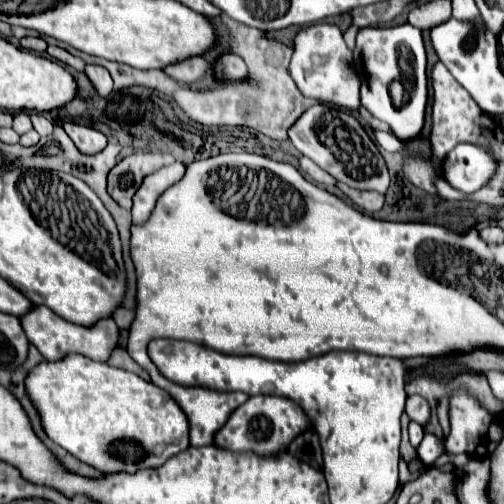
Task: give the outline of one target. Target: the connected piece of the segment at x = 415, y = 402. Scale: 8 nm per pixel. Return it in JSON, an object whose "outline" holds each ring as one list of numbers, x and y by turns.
{"outline":[[408,396,404,412,408,414,410,420,414,420,414,422,418,422,418,424,426,424,428,418,430,418,428,402,426,402,422,396]]}

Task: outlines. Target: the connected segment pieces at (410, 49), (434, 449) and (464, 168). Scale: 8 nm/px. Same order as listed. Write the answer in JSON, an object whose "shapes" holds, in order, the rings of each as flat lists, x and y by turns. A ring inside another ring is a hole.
{"shapes":[[[409,23,392,28,364,28,356,36,354,65,362,84,360,106,364,106,374,118,388,122,398,138,410,140,418,136,424,126,428,98,427,56,422,31],[394,80,404,86,406,100,400,108,396,108,390,98,390,84]],[[426,434,424,440,420,442,420,446,416,448,420,462,422,462,422,464,432,464,438,456,442,456,442,454,444,454,444,446,442,446,442,444,444,444,444,442,438,440,436,436]],[[458,144,452,148,442,162,442,176,446,182,462,192,480,190,496,170,496,158,476,146]]]}

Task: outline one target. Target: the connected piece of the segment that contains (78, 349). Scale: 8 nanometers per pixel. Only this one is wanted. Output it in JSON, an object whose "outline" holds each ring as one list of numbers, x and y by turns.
{"outline":[[34,306,32,312,22,318,22,324,24,324,24,332,26,332,28,340,40,350,40,354,48,362,62,360,68,354,82,354,82,356,96,360,96,362,108,362,112,350,118,346,118,336,120,336,120,330,112,318,100,320,92,328,84,328,78,324,66,322,64,318,56,316,52,310,48,310,44,306]]}

